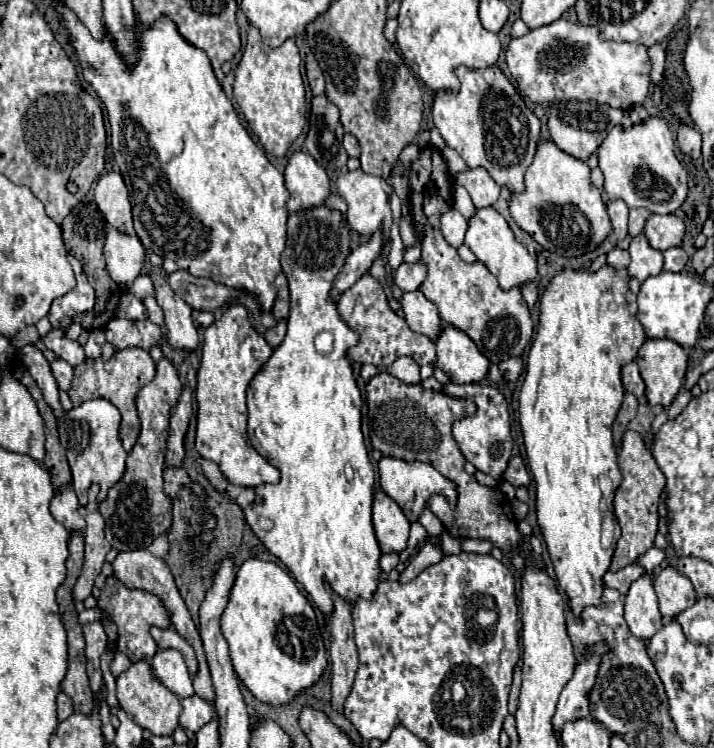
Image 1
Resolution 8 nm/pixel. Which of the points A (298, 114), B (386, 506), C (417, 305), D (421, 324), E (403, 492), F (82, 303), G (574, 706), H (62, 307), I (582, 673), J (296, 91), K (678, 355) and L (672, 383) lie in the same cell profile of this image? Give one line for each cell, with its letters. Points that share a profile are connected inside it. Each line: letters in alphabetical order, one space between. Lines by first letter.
A J
B
C D
E
F H
G I
K L

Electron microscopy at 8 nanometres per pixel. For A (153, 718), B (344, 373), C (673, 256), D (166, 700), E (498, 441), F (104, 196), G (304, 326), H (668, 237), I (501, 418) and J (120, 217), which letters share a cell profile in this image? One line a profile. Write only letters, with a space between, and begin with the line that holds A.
A D
B G
C
E I
F J
H

